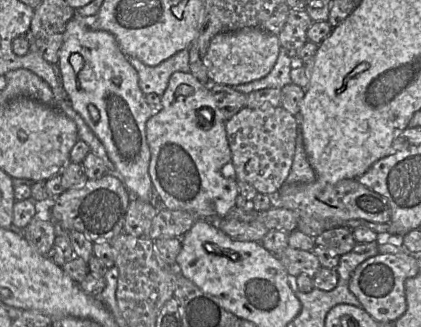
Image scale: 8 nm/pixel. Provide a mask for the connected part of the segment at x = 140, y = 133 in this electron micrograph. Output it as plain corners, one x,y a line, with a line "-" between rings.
76,16
65,26
57,65
68,101
102,142
114,168
120,173
126,189
134,198
150,202
153,185
149,175
151,154
146,138
146,123
156,112
147,104
145,94
139,87
138,72
129,62
128,56
111,33
93,30

